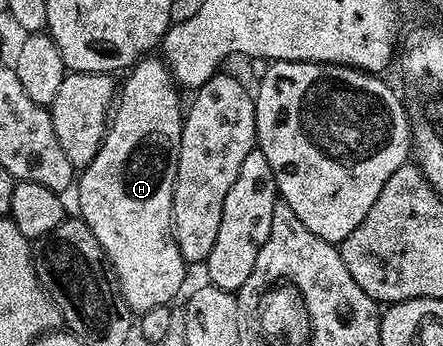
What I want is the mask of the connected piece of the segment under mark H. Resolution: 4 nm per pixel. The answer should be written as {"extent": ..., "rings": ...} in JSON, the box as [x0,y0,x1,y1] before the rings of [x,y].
{"extent":[77,57,189,312],"rings":[[[144,57],[130,67],[126,75],[128,78],[121,82],[121,101],[114,107],[107,123],[107,134],[101,148],[91,163],[82,167],[77,178],[78,217],[91,229],[93,236],[97,236],[115,272],[119,291],[135,312],[174,303],[174,298],[183,290],[183,281],[189,270],[188,263],[181,256],[181,248],[177,248],[175,229],[171,227],[173,188],[177,176],[177,156],[181,156],[181,132],[185,114],[181,106],[179,110],[180,91],[166,61],[156,58]]]}

